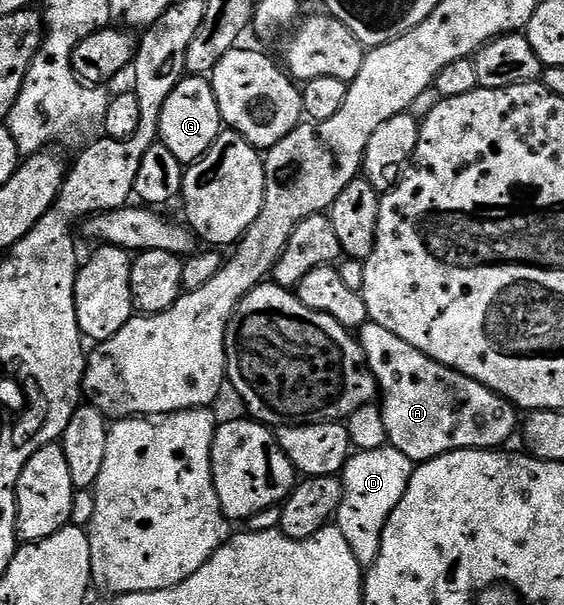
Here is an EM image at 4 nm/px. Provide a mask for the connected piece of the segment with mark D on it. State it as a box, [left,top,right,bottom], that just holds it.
[334,446,414,569]

